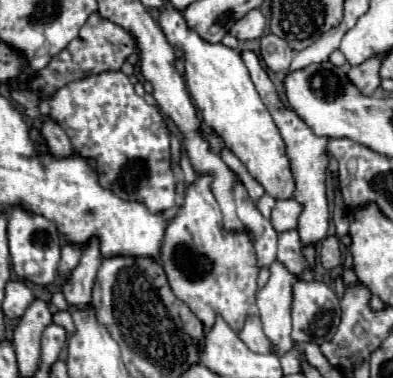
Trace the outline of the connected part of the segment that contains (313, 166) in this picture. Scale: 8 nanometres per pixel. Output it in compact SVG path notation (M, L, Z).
M247 50L247 52L241 52L241 58L245 62L245 66L249 68L249 74L251 74L251 80L259 92L259 96L263 98L267 110L271 112L285 144L287 144L287 154L291 158L291 166L293 166L293 174L295 174L295 182L297 182L297 188L295 188L295 200L303 204L303 212L299 216L299 236L301 236L301 242L303 244L315 244L317 240L323 240L327 236L327 226L329 226L329 208L327 208L327 194L325 194L325 170L327 170L327 164L329 164L329 152L327 152L327 140L329 138L319 138L311 132L311 128L307 128L307 124L303 124L303 120L289 108L285 108L275 92L275 86L273 82L269 80L267 72L261 68L259 64L259 58Z

